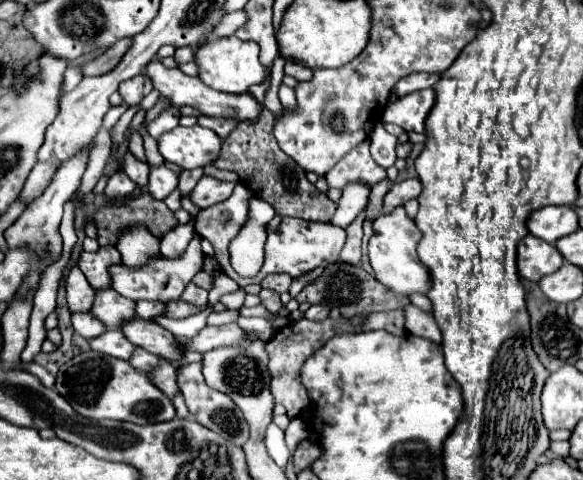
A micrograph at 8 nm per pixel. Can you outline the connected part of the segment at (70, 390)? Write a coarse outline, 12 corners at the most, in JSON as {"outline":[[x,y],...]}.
{"outline":[[95,351],[55,389],[87,419],[139,425],[175,407],[129,361]]}

